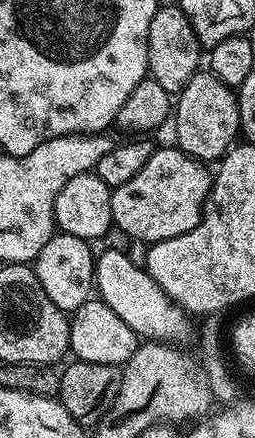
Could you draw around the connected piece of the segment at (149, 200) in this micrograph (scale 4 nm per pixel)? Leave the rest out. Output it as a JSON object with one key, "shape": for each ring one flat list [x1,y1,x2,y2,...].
{"shape":[[159,146,132,181,124,181,124,185,111,190,113,226,119,227,131,240,146,244,180,237,196,229,212,186,212,175,206,172,206,167,205,162,185,155,177,146]]}

